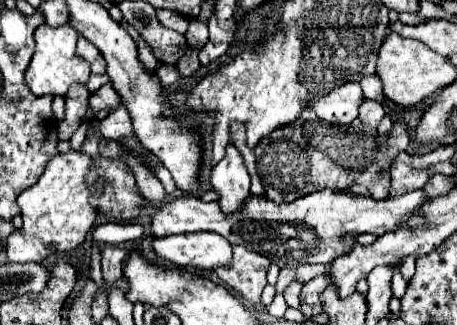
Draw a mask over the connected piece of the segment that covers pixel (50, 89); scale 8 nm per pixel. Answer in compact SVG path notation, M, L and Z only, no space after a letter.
M40 25L34 31L34 41L36 41L36 51L32 55L32 61L24 73L26 85L34 95L64 95L66 89L74 81L86 83L90 77L90 65L86 61L78 59L76 55L76 41L78 41L78 31L72 25L62 25L62 27L50 27L50 25Z

